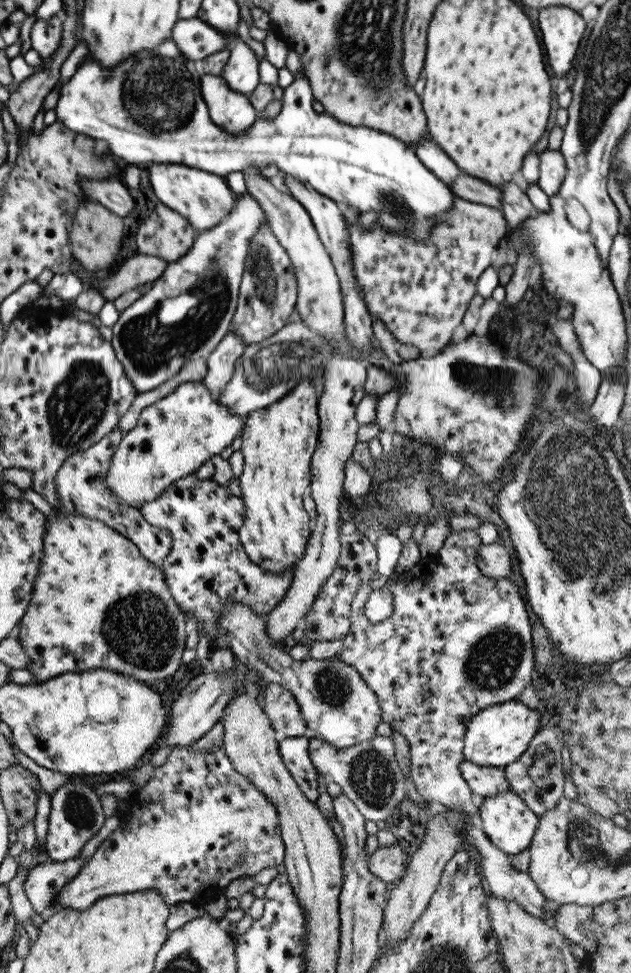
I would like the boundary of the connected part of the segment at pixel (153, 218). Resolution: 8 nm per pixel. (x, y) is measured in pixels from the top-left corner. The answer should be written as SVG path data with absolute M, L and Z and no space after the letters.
M159 202L136 232L136 251L169 262L183 256L196 236L183 216Z

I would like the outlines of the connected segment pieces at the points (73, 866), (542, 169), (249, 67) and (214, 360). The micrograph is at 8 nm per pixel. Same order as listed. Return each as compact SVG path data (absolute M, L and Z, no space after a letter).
M78 856L63 862L53 862L45 858L28 869L23 892L34 912L44 917L50 915L47 910L54 910L55 895L59 893L59 889L73 879L84 864Z
M545 149L538 157L538 180L535 183L545 196L553 196L564 180L566 172L565 158L563 158L563 154L559 150L550 149Z
M236 40L229 48L229 58L219 76L227 81L229 89L244 95L251 94L253 88L259 84L257 65L257 57L253 55L253 51L243 41Z
M229 327L225 336L207 356L206 376L202 382L212 398L221 394L221 390L225 390L227 383L232 381L233 364L244 348L241 338L235 336L235 332L231 332Z

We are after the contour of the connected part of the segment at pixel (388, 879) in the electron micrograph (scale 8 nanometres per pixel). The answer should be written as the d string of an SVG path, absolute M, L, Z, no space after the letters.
M378 846L371 855L367 858L366 866L380 881L391 886L403 876L408 859L401 847Z

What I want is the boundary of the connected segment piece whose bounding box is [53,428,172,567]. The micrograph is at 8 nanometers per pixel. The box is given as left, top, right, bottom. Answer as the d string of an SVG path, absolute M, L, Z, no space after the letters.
M115 428L95 444L91 444L89 448L71 454L61 464L57 475L53 478L55 491L57 491L57 497L59 497L59 504L54 507L54 512L81 513L85 517L105 523L109 528L115 529L119 534L127 537L137 547L141 556L152 562L156 567L160 567L160 563L171 548L172 540L169 531L147 523L139 508L131 508L127 503L119 501L105 485L105 474L109 470L111 456L121 442L123 434L121 430Z

